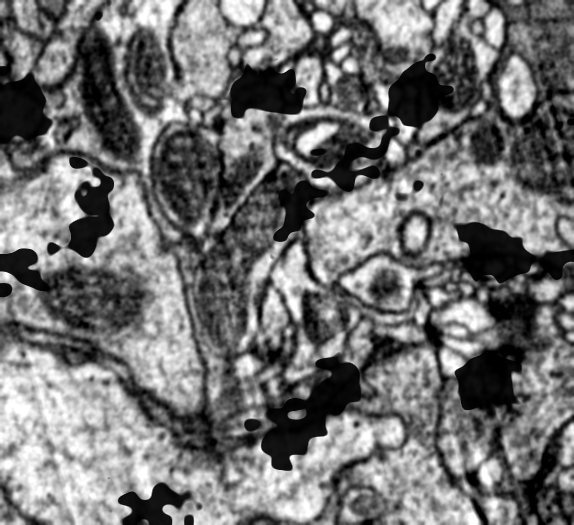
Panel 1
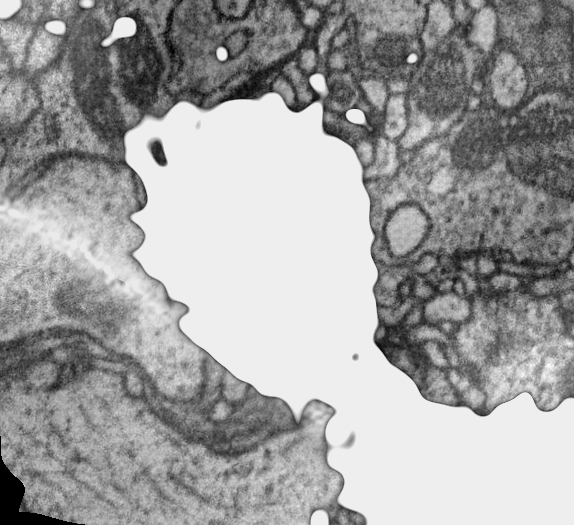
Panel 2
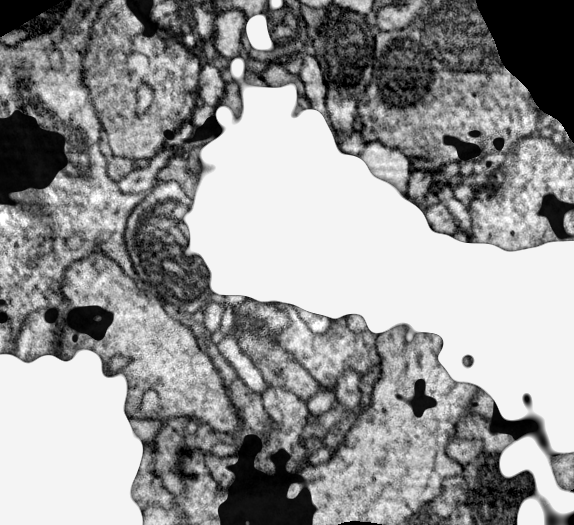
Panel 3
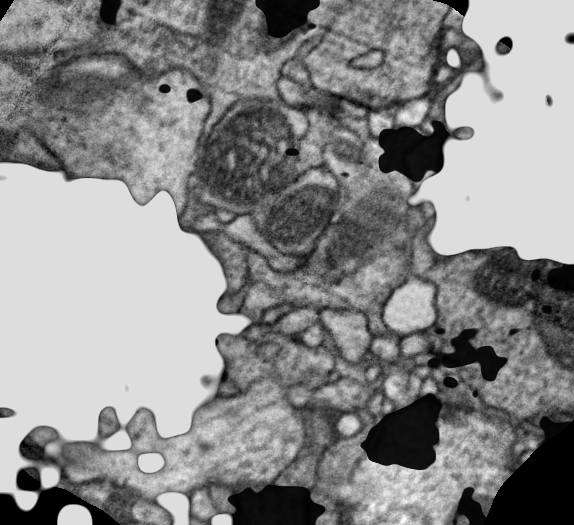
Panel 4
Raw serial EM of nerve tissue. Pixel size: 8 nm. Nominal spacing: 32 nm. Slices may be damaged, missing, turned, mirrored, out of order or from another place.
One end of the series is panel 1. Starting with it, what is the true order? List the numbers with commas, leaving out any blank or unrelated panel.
1, 2, 4, 3

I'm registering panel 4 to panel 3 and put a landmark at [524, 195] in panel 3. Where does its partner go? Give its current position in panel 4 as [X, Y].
[455, 443]

